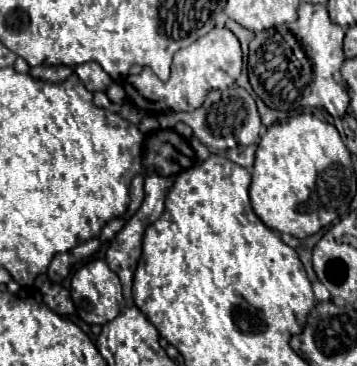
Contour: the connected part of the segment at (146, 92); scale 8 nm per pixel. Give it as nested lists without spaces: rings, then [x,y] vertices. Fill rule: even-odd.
[[[213,28],[209,34],[199,38],[187,48],[181,48],[171,66],[171,78],[167,82],[161,82],[153,70],[143,68],[139,76],[127,76],[125,78],[125,92],[133,100],[135,106],[143,108],[147,114],[163,114],[163,112],[193,112],[195,108],[203,106],[205,98],[213,90],[227,90],[241,74],[243,58],[241,58],[241,46],[235,34],[227,28]]]

